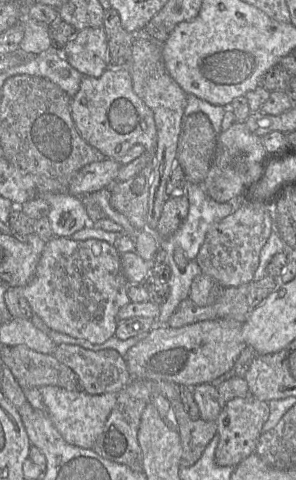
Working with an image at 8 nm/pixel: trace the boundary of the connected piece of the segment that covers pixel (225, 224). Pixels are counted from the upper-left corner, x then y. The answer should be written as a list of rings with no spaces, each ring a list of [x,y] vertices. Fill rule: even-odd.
[[[244,204],[215,223],[207,232],[196,261],[203,274],[213,278],[222,288],[238,287],[253,281],[259,266],[260,252],[267,242],[273,224],[273,208],[260,204]]]

